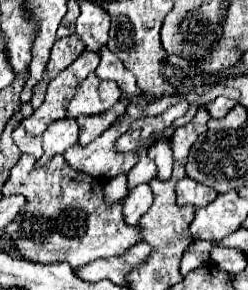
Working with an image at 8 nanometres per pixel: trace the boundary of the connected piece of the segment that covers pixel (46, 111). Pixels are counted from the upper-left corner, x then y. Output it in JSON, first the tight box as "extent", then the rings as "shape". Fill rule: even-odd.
{"extent":[23,51,99,135],"shape":[[[83,51],[83,55],[75,63],[71,63],[61,75],[57,75],[49,83],[43,105],[23,121],[25,131],[29,131],[31,135],[41,135],[49,123],[63,119],[69,107],[69,101],[75,95],[75,89],[89,73],[97,69],[97,65],[99,65],[99,55],[91,51]]]}

